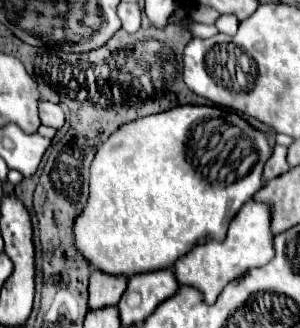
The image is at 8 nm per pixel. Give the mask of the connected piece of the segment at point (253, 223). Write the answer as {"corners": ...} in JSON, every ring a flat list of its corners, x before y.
{"corners":[[248,200,248,204,244,204,240,208,240,212,232,218,232,224,228,228,226,238,222,242,210,242,204,250,200,244,190,254,182,256,174,264,174,276,180,286,198,288,204,296,204,302,212,304,228,282,238,280,238,276,244,276,244,272,248,272,250,268,266,264,274,256,272,238,274,236,270,234,270,208,268,208,268,204]]}

